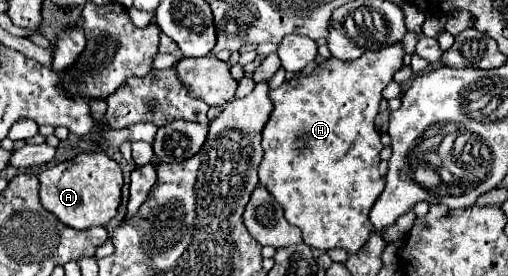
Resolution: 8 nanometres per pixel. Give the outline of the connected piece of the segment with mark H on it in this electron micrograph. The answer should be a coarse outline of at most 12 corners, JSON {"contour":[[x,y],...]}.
{"contour":[[399,43],[269,93],[259,185],[355,255],[385,187]]}

